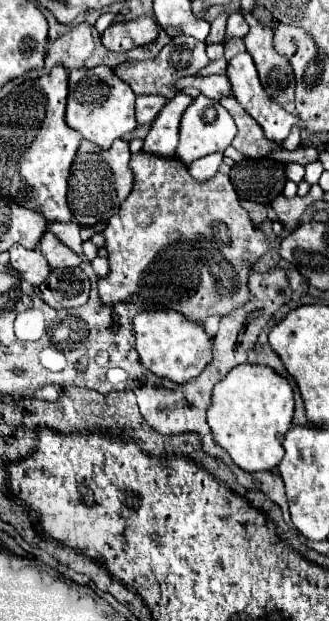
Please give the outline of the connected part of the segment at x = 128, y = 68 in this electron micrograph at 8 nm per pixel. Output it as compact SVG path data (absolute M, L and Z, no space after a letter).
M178 35L174 37L160 53L156 59L152 61L142 61L142 63L124 63L116 69L116 75L128 83L132 87L132 91L136 95L166 95L168 99L174 97L174 93L178 93L172 83L180 77L188 77L188 75L196 75L202 67L208 65L208 55L206 55L206 43L196 41L194 37L188 35Z

